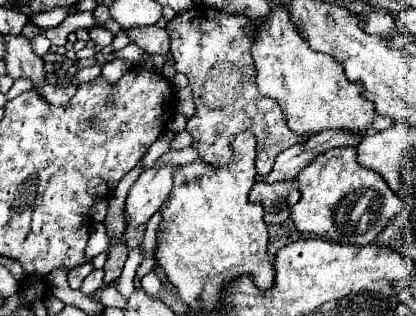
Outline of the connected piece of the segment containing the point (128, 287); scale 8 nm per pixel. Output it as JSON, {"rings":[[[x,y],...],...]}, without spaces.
{"rings":[[[134,249],[134,251],[128,255],[126,263],[124,263],[122,275],[116,279],[116,289],[118,289],[124,297],[128,297],[128,295],[134,291],[134,275],[136,275],[136,269],[138,269],[138,263],[140,263],[140,261],[142,261],[142,253],[140,253],[140,249]]]}

